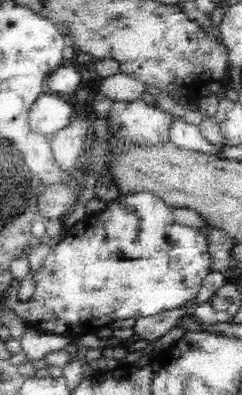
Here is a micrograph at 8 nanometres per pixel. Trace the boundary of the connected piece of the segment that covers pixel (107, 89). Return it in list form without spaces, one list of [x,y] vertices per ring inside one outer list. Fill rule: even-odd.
[[[122,72],[103,78],[100,81],[99,91],[114,102],[150,99],[146,94],[146,83]]]

